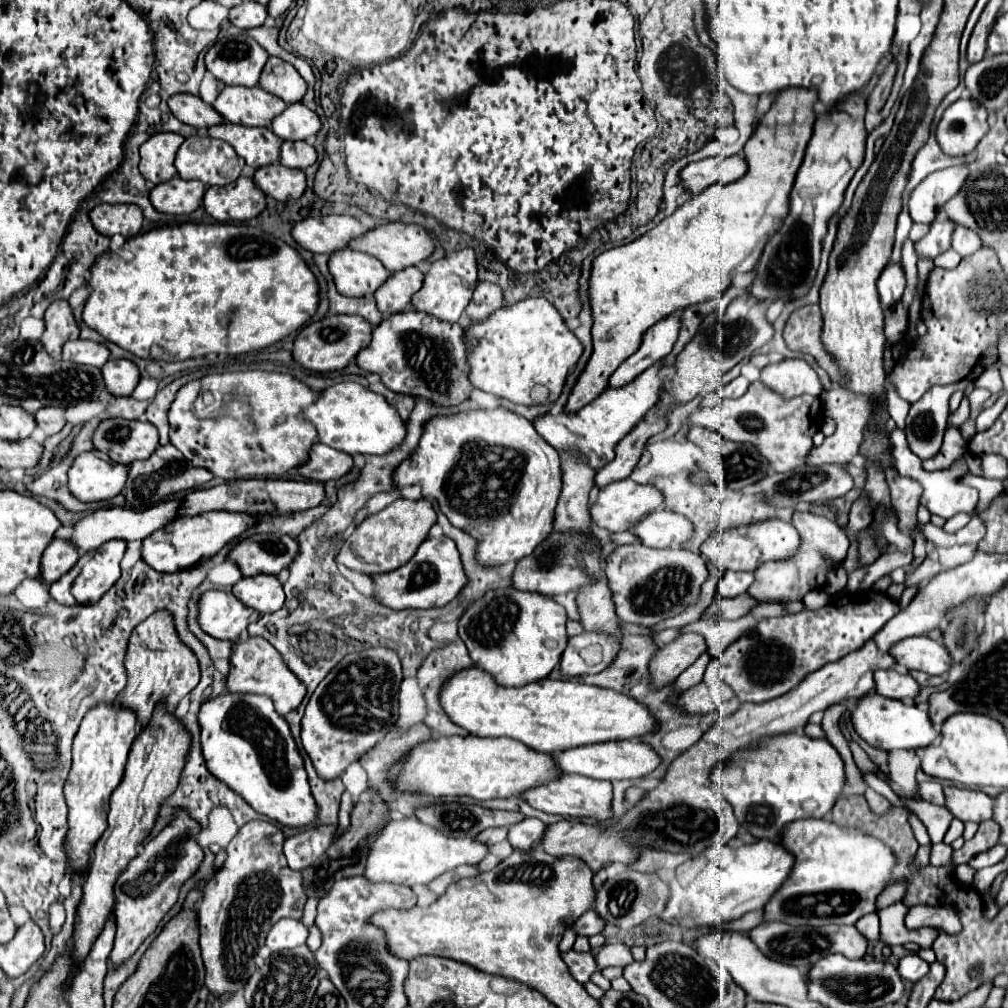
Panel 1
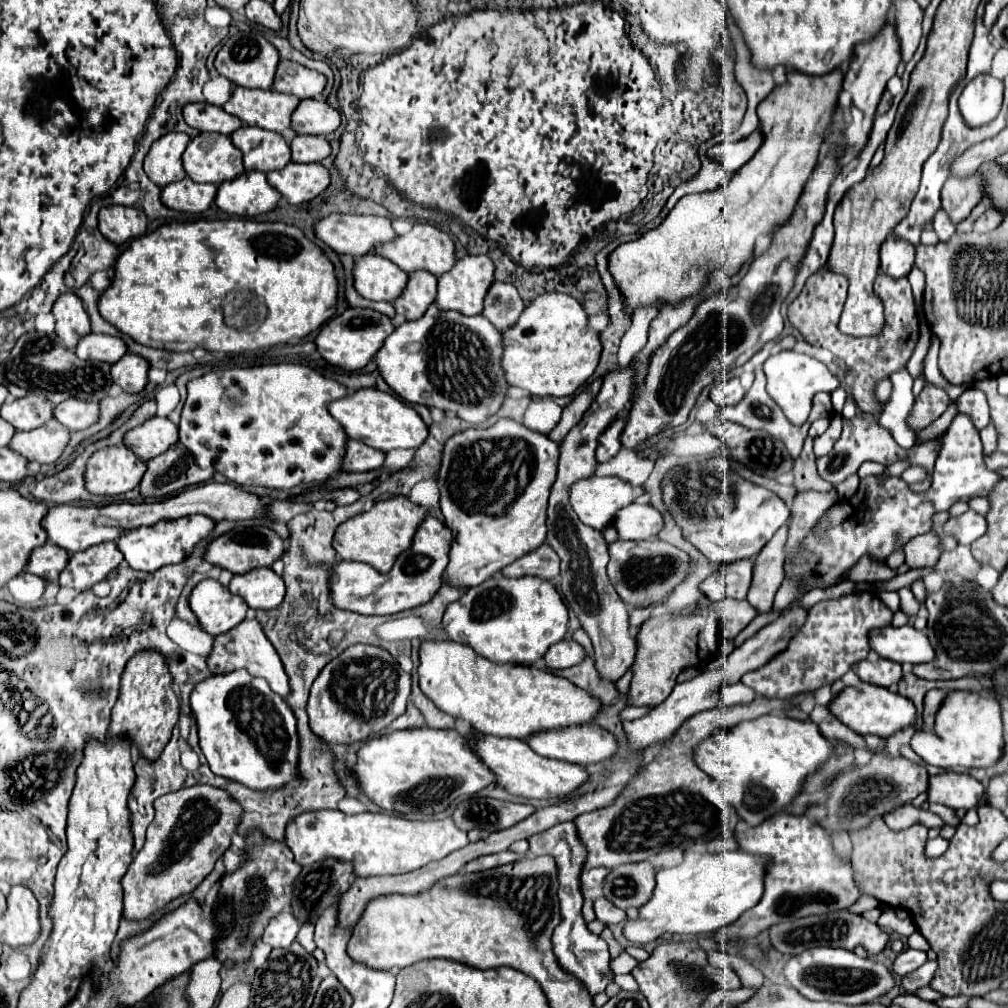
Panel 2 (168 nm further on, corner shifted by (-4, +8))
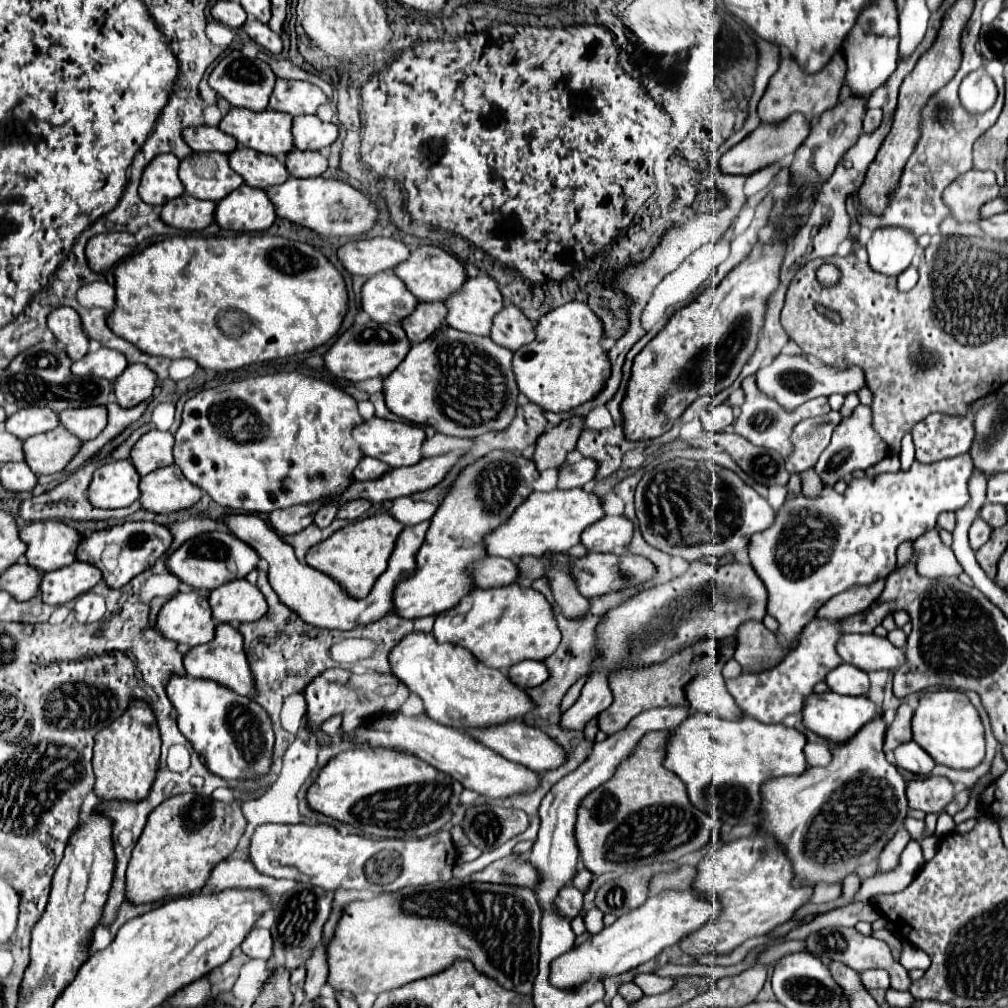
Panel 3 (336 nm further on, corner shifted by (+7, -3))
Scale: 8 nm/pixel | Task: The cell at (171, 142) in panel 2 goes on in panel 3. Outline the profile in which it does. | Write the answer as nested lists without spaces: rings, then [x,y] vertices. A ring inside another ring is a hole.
[[[170,154],[156,156],[156,160],[148,164],[138,188],[138,194],[146,204],[164,206],[168,200],[184,194],[184,186],[178,180],[178,164],[180,160]]]

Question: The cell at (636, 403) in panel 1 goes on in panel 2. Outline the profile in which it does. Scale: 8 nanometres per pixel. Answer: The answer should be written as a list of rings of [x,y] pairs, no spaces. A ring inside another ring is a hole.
[[[617,417],[617,419],[601,433],[598,442],[599,445],[596,449],[596,459],[599,463],[605,463],[605,461],[613,459],[613,457],[619,453],[619,449],[621,449],[619,437],[621,437],[623,427],[625,427],[625,419],[623,419],[623,417]]]

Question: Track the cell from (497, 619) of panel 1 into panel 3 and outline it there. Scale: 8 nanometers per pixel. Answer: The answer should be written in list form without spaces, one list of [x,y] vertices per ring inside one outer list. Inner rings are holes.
[[[516,582],[500,588],[470,590],[454,608],[436,616],[432,632],[436,640],[462,646],[486,666],[502,672],[522,660],[548,658],[562,638],[550,602],[534,588],[522,588]]]

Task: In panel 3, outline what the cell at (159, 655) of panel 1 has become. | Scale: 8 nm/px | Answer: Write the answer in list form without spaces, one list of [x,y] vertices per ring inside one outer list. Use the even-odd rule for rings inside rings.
[[[132,704],[120,720],[112,722],[108,728],[96,734],[94,746],[94,794],[100,800],[122,800],[122,802],[140,802],[148,796],[158,770],[160,760],[160,736],[156,718],[150,712],[148,704]]]

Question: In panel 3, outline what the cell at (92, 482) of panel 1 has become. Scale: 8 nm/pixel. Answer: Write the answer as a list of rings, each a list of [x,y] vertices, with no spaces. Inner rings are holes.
[[[116,460],[94,472],[88,488],[90,502],[96,508],[126,508],[140,498],[140,474],[130,460]]]

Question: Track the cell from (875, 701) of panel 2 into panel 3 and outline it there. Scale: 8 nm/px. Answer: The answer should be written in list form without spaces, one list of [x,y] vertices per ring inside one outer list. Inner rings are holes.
[[[824,692],[824,694],[810,694],[802,708],[802,722],[808,730],[814,734],[826,738],[828,742],[842,744],[850,740],[864,724],[878,718],[876,706],[866,696],[840,696],[836,692]]]

